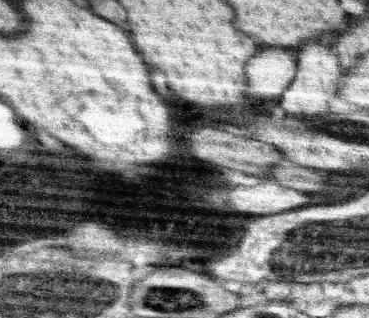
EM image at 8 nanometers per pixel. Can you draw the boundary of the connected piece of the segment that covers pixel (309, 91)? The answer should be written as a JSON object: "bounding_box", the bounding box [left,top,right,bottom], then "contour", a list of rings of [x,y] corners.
{"bounding_box":[279,41,342,118],"contour":[[[307,41],[303,49],[299,49],[297,55],[297,71],[289,87],[279,98],[279,105],[283,107],[287,114],[295,115],[298,118],[309,116],[324,116],[331,113],[329,108],[330,99],[335,97],[340,88],[339,77],[342,69],[339,71],[338,52],[333,51],[333,47],[325,46],[319,41]]]}

